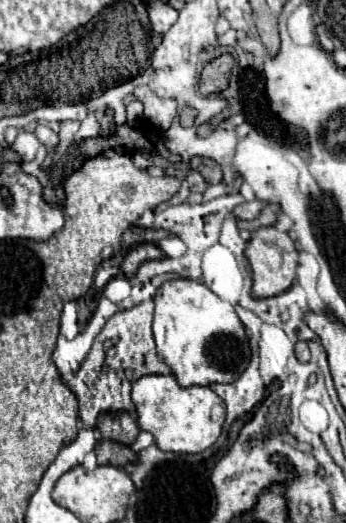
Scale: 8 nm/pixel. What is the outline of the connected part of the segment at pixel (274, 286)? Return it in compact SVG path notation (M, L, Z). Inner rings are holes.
M261 227L253 231L249 245L245 249L245 257L253 271L253 287L251 295L255 299L267 299L275 297L283 291L287 291L295 281L295 269L297 269L297 247L289 233L281 233L275 227Z

